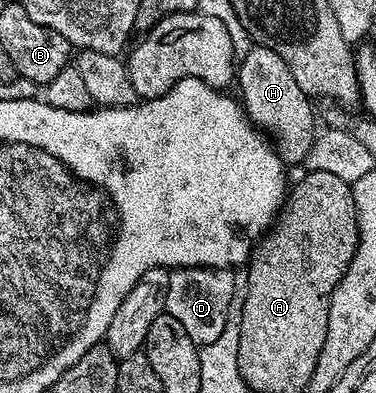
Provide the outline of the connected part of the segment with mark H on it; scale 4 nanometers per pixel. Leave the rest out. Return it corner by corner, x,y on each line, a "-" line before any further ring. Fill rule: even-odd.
252,45
247,56
238,61
235,72
236,85
239,84
239,98
245,112
253,124
264,133
272,134
273,143
282,161
288,161
292,152
297,162
308,154
317,135
315,128
314,103
299,88
291,70
273,49

